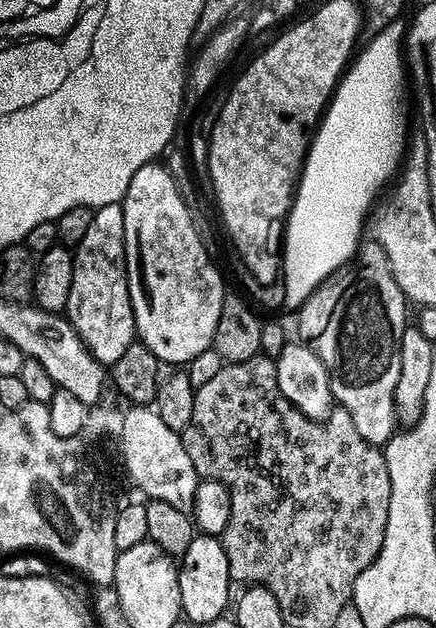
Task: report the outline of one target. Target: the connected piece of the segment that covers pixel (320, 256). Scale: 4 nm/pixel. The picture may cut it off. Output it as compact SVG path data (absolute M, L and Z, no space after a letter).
M404 18L396 19L388 23L373 39L368 40L368 42L364 44L365 48L363 48L362 51L360 48L360 50L356 52L355 58L348 64L347 70L342 74L327 104L327 110L324 112L323 118L320 120L319 126L312 136L309 145L309 153L305 156L303 170L295 188L295 198L292 200L289 208L287 226L283 231L283 284L285 287L284 306L286 308L300 308L301 304L305 302L305 298L307 298L330 273L335 269L339 269L348 259L353 257L353 254L356 253L363 239L363 234L361 235L361 222L364 221L365 214L368 213L369 206L372 205L373 198L377 195L377 190L379 190L389 178L389 182L394 178L395 172L402 162L407 150L407 126L405 127L405 115L401 112L401 94L404 93L405 87L407 91L407 71L403 66L403 40L406 34L406 20Z

